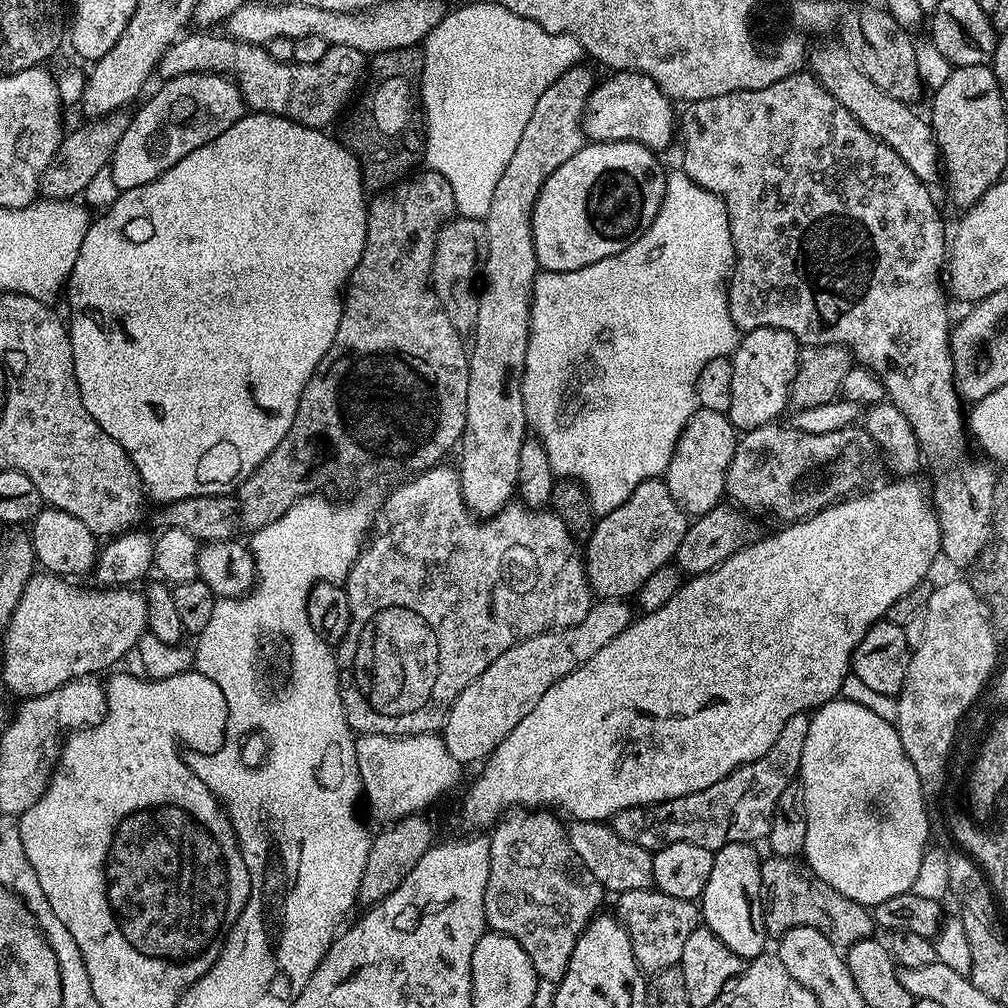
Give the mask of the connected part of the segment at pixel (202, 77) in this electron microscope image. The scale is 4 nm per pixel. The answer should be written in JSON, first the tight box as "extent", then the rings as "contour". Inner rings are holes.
{"extent":[110,72,246,192],"contour":[[[189,72],[159,86],[140,108],[140,128],[130,126],[112,155],[110,167],[120,192],[154,182],[170,166],[182,162],[186,154],[206,146],[206,142],[214,142],[218,134],[226,134],[234,122],[246,115],[242,94],[227,75]]]}

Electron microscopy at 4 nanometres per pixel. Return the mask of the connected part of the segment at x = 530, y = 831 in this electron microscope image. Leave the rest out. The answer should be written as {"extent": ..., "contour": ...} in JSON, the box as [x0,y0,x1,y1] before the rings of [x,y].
{"extent":[484,810,606,982],"contour":[[[512,810],[496,821],[494,825],[496,833],[490,836],[488,840],[490,846],[490,878],[486,882],[486,894],[484,895],[484,919],[491,931],[501,932],[503,936],[514,938],[514,942],[518,942],[518,946],[522,946],[522,950],[526,950],[539,979],[558,982],[570,966],[570,954],[574,954],[574,946],[578,942],[578,938],[586,930],[586,926],[601,911],[600,903],[603,902],[604,896],[606,897],[606,890],[598,882],[598,878],[594,878],[594,874],[590,874],[590,870],[578,858],[574,846],[568,841],[565,825],[563,823],[560,825],[552,815],[553,813],[548,810]]]}

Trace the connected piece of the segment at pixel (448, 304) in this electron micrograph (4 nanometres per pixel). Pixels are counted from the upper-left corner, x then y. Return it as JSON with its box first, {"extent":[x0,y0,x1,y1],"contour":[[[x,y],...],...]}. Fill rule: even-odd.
{"extent":[430,218,487,334],"contour":[[[453,218],[441,228],[436,239],[430,283],[436,297],[440,299],[440,305],[450,318],[450,322],[461,334],[471,333],[476,327],[476,319],[478,318],[476,287],[478,277],[481,275],[486,262],[487,249],[486,226],[483,220]]]}

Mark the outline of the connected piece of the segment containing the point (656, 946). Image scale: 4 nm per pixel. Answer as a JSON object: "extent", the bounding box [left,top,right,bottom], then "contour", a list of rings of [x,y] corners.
{"extent":[615,888,701,974],"contour":[[[652,888],[621,892],[615,900],[615,915],[628,932],[630,946],[634,950],[634,958],[640,971],[655,974],[667,968],[677,967],[686,941],[701,923],[701,909],[693,901],[670,898],[670,894],[662,894]]]}

